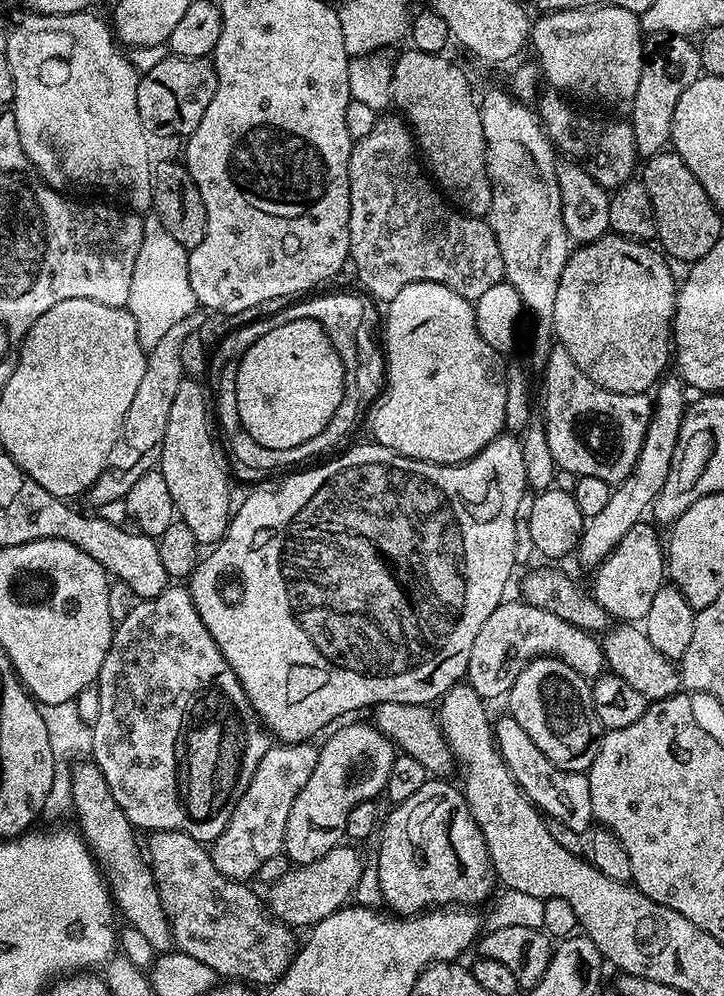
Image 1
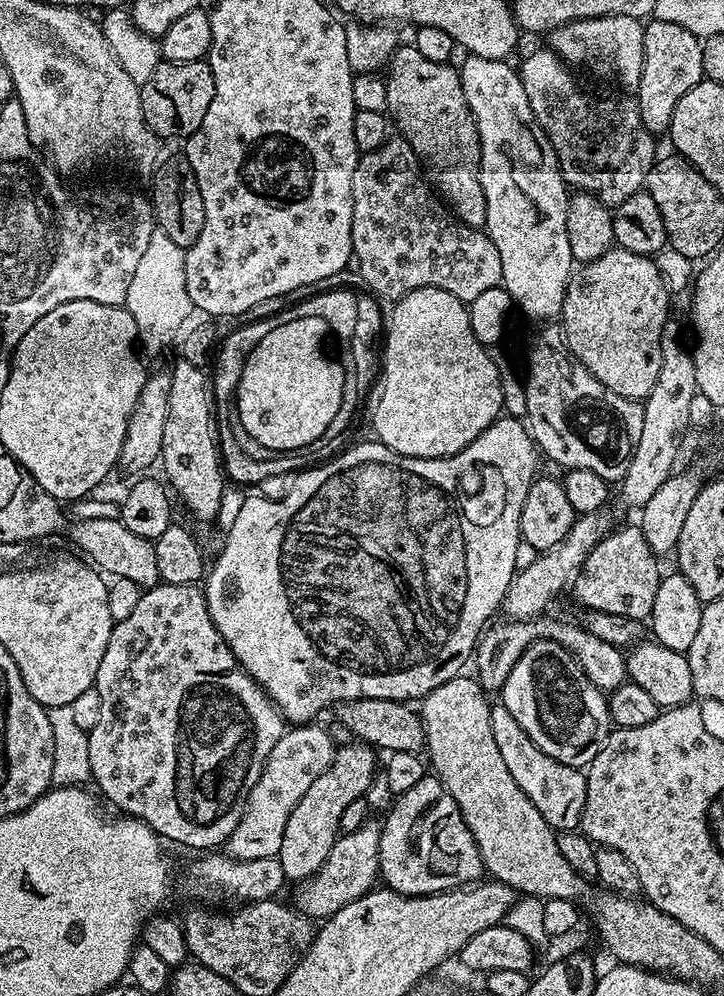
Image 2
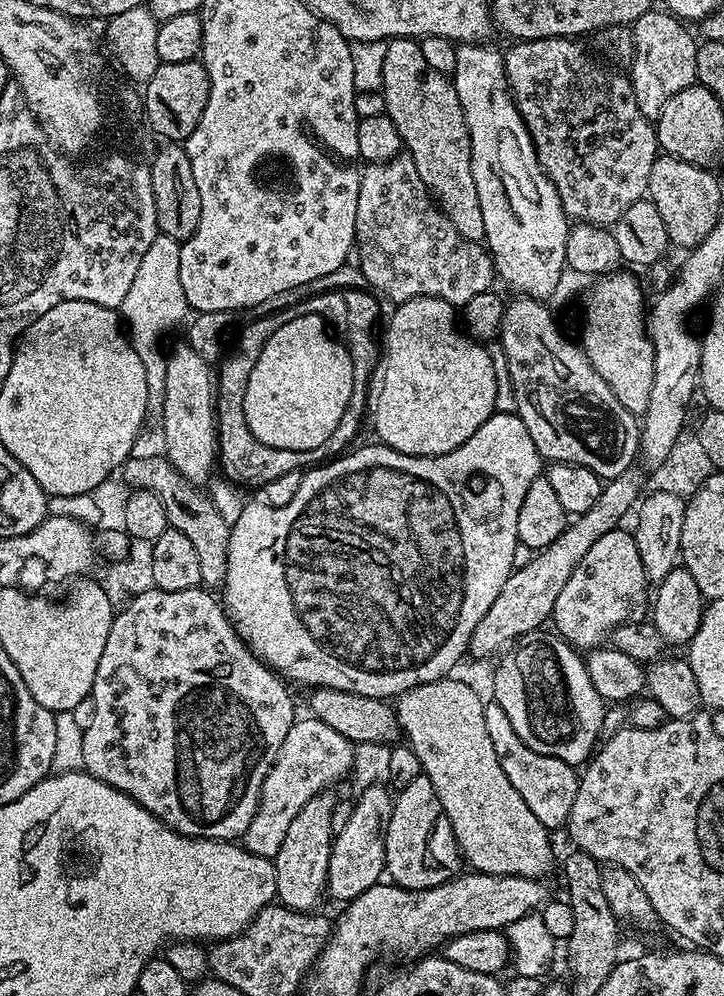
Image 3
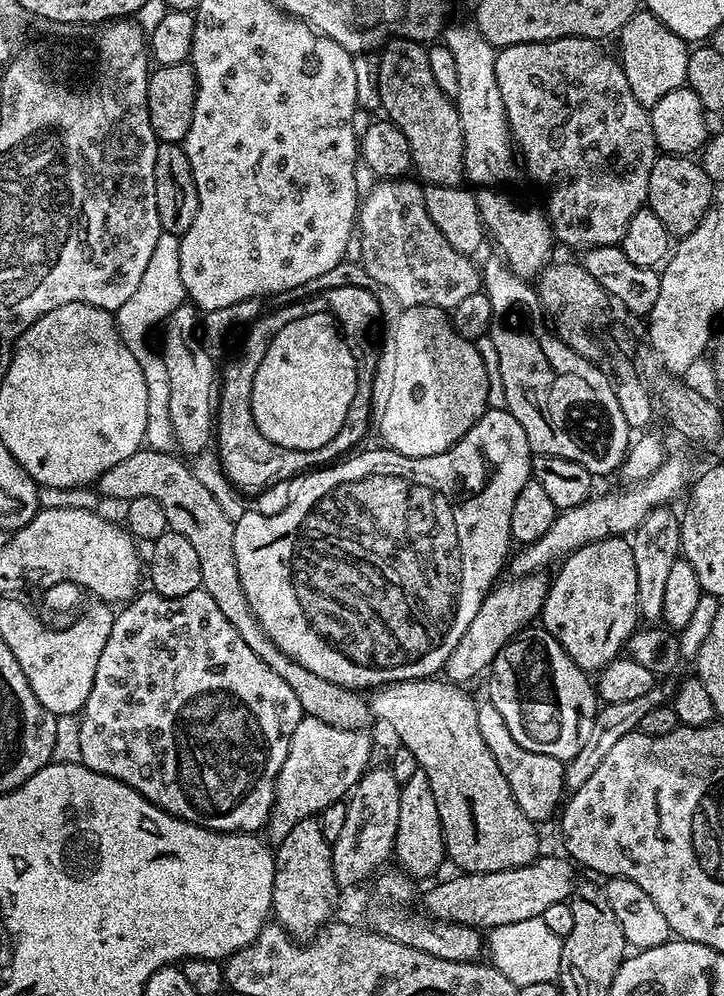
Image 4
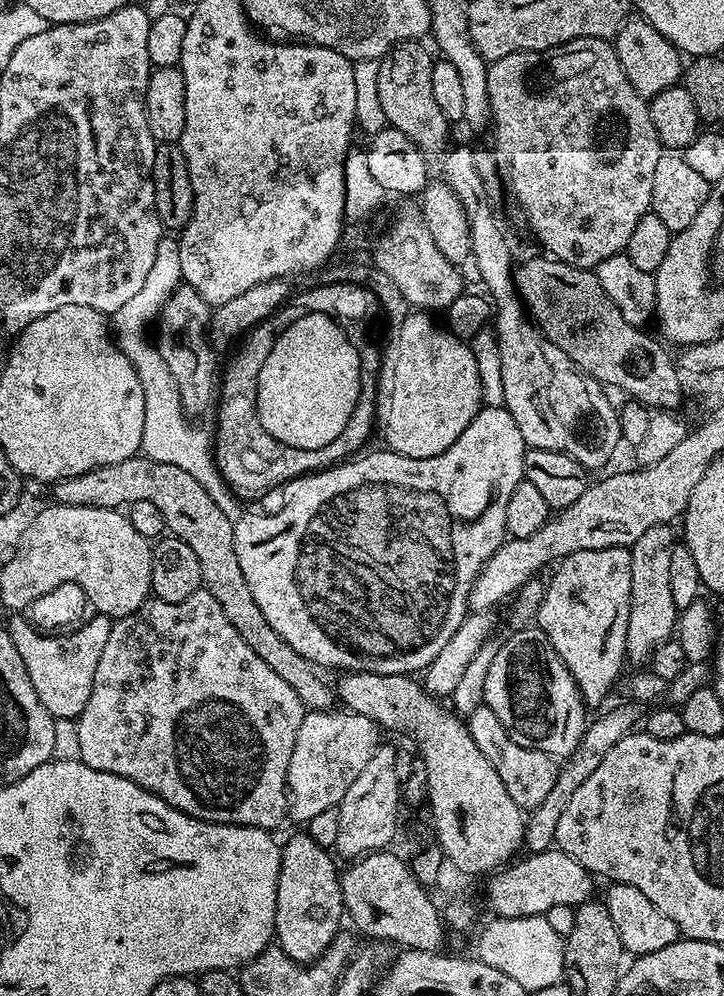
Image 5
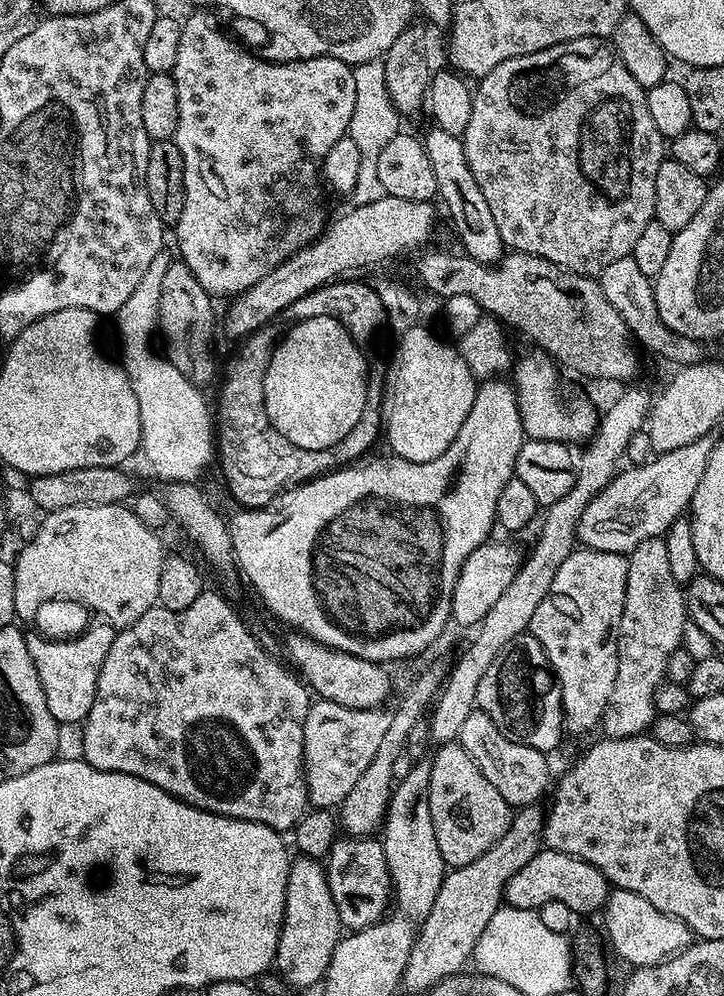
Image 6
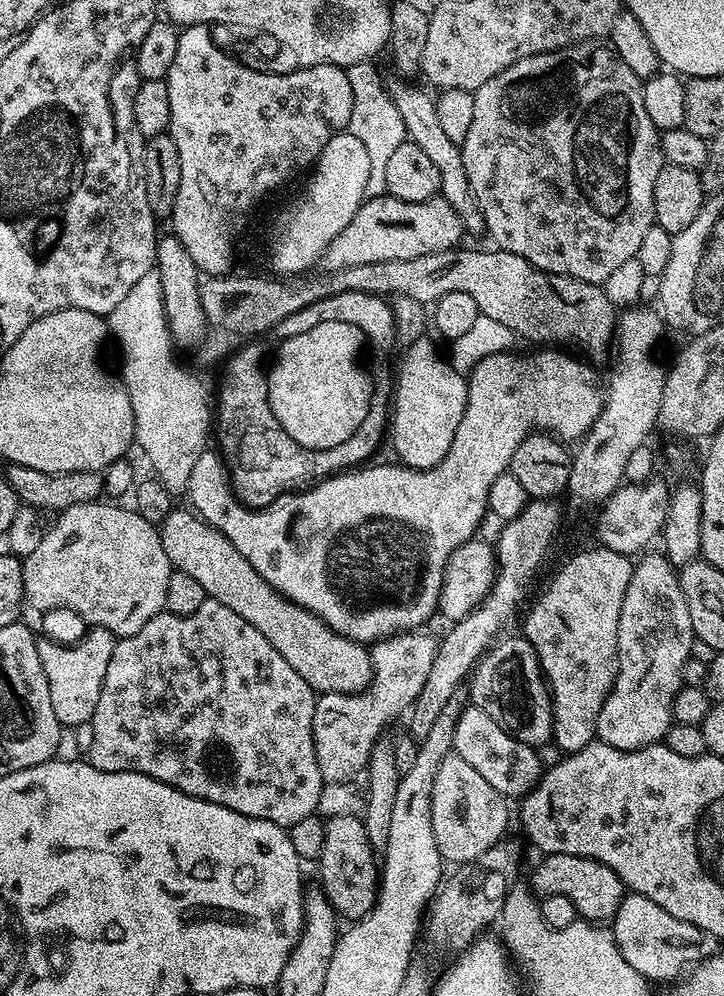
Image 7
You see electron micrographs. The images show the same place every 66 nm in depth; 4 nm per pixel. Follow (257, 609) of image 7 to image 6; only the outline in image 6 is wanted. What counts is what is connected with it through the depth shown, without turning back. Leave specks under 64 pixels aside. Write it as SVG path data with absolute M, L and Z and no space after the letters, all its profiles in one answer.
M299 630L293 631L291 635L288 640L288 656L293 664L291 667L319 699L338 702L338 706L363 708L366 704L364 696L391 694L392 680L388 677L389 669L385 665L363 660L354 654L339 652L336 648L328 648Z

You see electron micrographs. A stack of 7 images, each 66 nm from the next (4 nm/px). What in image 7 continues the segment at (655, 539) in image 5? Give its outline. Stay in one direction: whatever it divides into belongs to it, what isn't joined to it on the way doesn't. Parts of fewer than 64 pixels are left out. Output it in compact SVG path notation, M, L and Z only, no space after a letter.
M641 555L635 561L630 574L630 586L626 586L626 598L622 598L622 614L618 618L618 670L612 693L598 710L596 735L599 743L609 744L618 750L638 750L663 741L672 719L672 703L683 685L683 664L692 655L694 641L690 613L683 597L677 569L667 556Z

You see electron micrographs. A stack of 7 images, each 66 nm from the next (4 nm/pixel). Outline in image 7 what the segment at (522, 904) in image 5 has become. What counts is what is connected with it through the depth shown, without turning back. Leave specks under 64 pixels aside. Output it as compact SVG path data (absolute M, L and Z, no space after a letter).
M574 854L545 855L544 860L532 872L530 888L537 897L561 896L574 902L577 917L589 922L608 922L616 915L622 898L626 895L623 882L606 866L597 860L582 858Z

